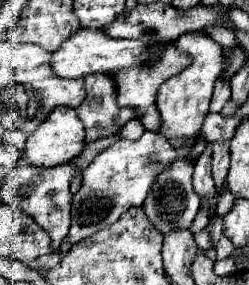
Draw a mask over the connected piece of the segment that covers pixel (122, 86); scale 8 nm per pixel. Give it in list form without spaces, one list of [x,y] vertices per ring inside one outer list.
[[[81,29],[71,39],[67,39],[59,51],[53,53],[51,67],[55,69],[55,73],[59,73],[59,77],[65,77],[65,79],[79,79],[93,73],[109,75],[117,89],[119,107],[131,107],[137,119],[141,119],[143,127],[147,131],[156,132],[161,125],[161,117],[155,105],[157,91],[169,77],[179,75],[191,63],[191,59],[175,47],[175,41],[167,41],[159,59],[151,63],[153,53],[149,47],[151,45],[143,41],[133,41],[133,39],[111,41],[111,37],[103,37],[103,31]]]

